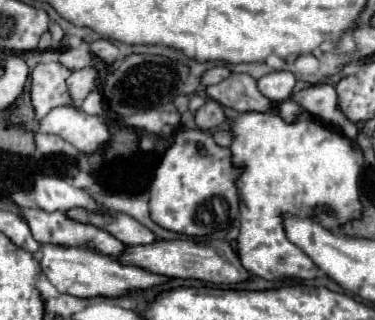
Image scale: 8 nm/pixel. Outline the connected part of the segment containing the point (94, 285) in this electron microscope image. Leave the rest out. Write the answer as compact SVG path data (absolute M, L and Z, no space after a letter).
M53 244L41 248L43 248L41 270L49 278L48 280L42 276L37 282L37 288L43 299L57 298L62 294L61 292L77 298L95 298L95 296L119 298L123 294L137 292L139 288L149 290L153 286L171 280L171 278L161 278L161 274L145 274L145 270L137 270L137 266L121 266L121 262L113 262L113 258L85 248L61 248Z

